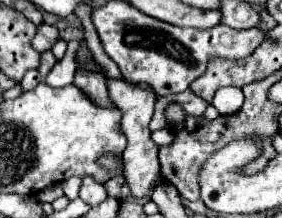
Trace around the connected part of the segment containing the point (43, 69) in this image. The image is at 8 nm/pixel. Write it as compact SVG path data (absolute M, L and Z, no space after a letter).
M48 50L48 52L42 52L40 54L40 66L38 66L38 72L40 72L40 76L42 78L46 78L46 74L52 70L52 66L56 64L56 58L54 58L54 54Z

